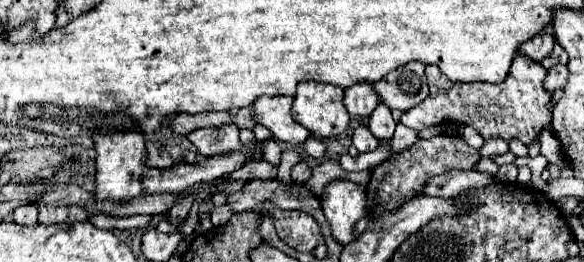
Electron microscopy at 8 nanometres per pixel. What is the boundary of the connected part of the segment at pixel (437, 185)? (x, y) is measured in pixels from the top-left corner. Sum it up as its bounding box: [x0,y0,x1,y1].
[423,169,491,197]

